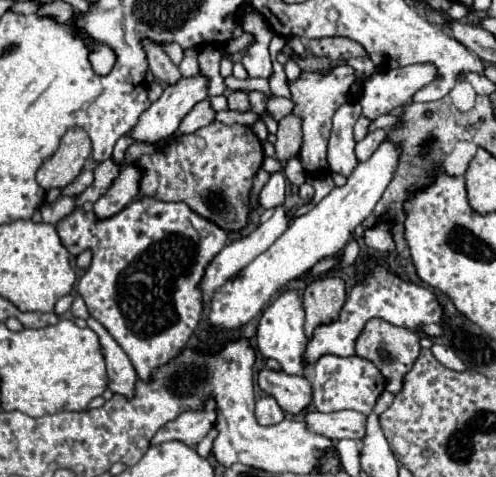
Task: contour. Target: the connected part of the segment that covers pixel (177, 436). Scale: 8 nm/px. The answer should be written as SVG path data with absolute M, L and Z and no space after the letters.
M207 396L201 410L183 412L179 418L165 424L155 434L151 444L179 440L185 442L187 446L197 446L207 436L207 432L215 426L215 420L217 420L217 402L213 396Z

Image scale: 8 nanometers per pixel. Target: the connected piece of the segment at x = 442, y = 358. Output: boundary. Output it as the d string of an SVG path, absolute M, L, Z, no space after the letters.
M435 344L435 346L431 348L431 352L433 352L433 356L435 356L443 366L447 366L447 368L451 368L451 370L455 370L455 372L465 372L465 370L467 370L467 366L463 364L463 360L461 360L449 346L439 346L439 344Z

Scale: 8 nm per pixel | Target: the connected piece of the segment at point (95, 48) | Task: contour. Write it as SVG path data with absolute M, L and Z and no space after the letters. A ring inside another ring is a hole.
M73 28L75 36L81 38L85 42L85 46L89 48L89 62L93 66L93 72L97 72L99 76L105 76L107 72L113 70L115 66L115 52L107 46L107 44L101 44L101 42L95 42L89 34L85 34L81 28Z

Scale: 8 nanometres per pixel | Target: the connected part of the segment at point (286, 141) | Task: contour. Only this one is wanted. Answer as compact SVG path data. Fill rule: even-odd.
M289 114L283 120L279 120L275 156L281 162L287 162L289 158L295 158L299 150L301 150L301 118Z

